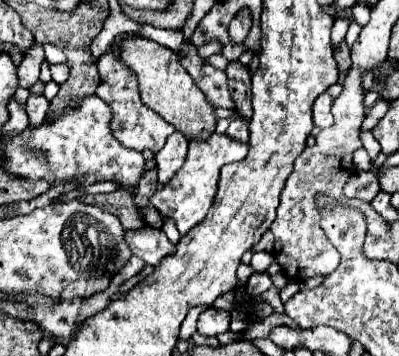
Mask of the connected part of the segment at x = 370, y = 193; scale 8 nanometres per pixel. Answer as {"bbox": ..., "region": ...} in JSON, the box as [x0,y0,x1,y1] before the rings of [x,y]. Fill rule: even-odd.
{"bbox":[343,170,381,202],"region":[[[355,170],[343,186],[343,196],[371,202],[381,192],[379,176],[373,170]]]}

